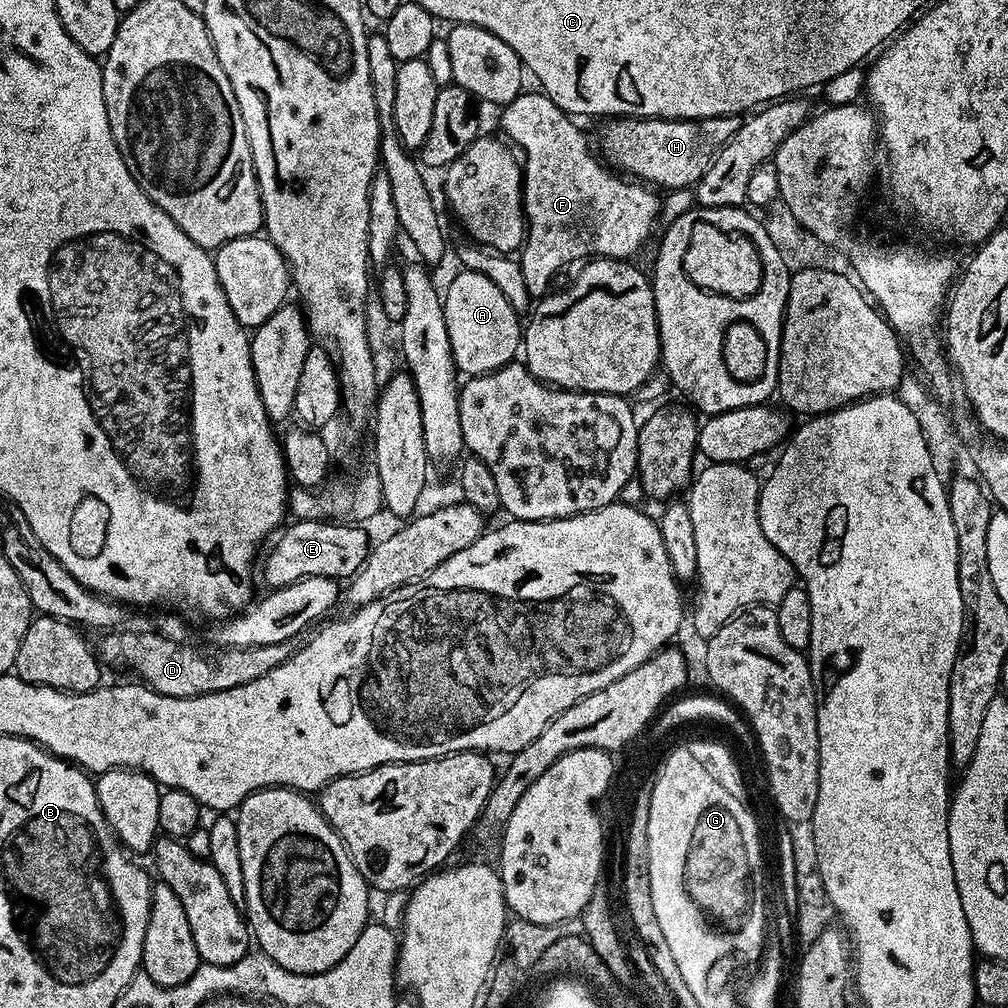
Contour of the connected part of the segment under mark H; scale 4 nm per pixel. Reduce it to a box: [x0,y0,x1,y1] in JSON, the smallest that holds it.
[600,115,741,189]

